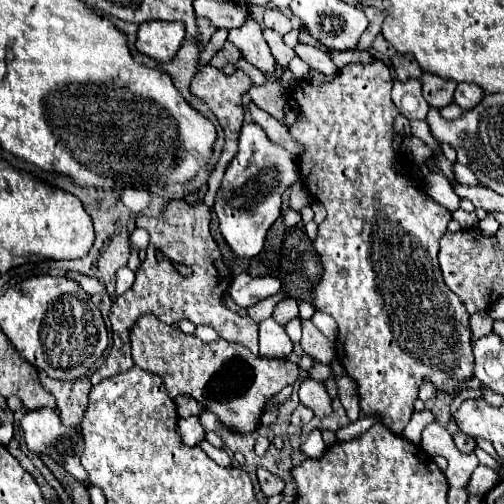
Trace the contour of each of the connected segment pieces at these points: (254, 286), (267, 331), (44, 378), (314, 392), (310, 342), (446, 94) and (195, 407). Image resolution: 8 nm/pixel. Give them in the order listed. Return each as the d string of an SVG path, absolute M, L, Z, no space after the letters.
M238 274L230 286L230 296L234 302L242 308L248 308L276 292L280 292L282 284L278 278L264 276L264 278L252 278L248 274Z
M266 318L258 326L260 356L266 358L286 358L292 352L292 340L274 318Z
M38 370L38 378L40 378L40 384L56 398L56 410L64 426L68 428L80 426L84 418L84 410L88 406L88 394L92 390L90 380L84 378L84 380L62 382L62 380L50 378L48 374L44 374L44 370Z
M312 378L304 380L300 384L298 396L300 396L300 404L308 406L316 418L326 418L332 412L332 400L326 394L324 384L318 380L312 380Z
M310 320L302 322L302 340L300 340L302 350L316 358L322 364L330 364L336 360L336 350L334 350L334 342L328 340Z
M424 72L420 76L420 82L422 82L422 96L424 96L424 100L432 108L438 108L440 110L440 108L450 106L454 102L456 82L444 80L444 78L434 76L434 74L428 74L428 72Z
M182 394L180 398L176 398L176 404L178 404L178 414L180 414L180 418L188 418L188 416L192 416L192 414L202 414L206 408L200 404L200 402L196 402L192 396L188 396L188 394Z

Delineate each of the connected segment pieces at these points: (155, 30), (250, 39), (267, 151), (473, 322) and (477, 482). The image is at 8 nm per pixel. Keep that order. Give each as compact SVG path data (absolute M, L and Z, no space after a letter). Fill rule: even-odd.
M144 22L138 26L136 50L158 62L170 62L186 32L180 22Z
M248 18L248 22L242 28L230 30L228 42L234 44L242 52L242 58L256 66L268 82L276 82L274 56L270 54L270 48L262 38L262 28L256 24L254 18Z
M256 122L244 124L238 136L238 154L228 164L214 200L214 212L220 220L220 232L234 254L252 258L260 254L268 228L280 216L280 196L300 178L294 154L272 142Z
M479 312L470 316L470 330L472 338L482 338L492 332L492 318L488 312Z
M478 464L474 474L472 474L472 478L470 478L470 482L468 482L466 490L470 490L472 494L486 494L496 484L498 484L498 474L492 468Z

